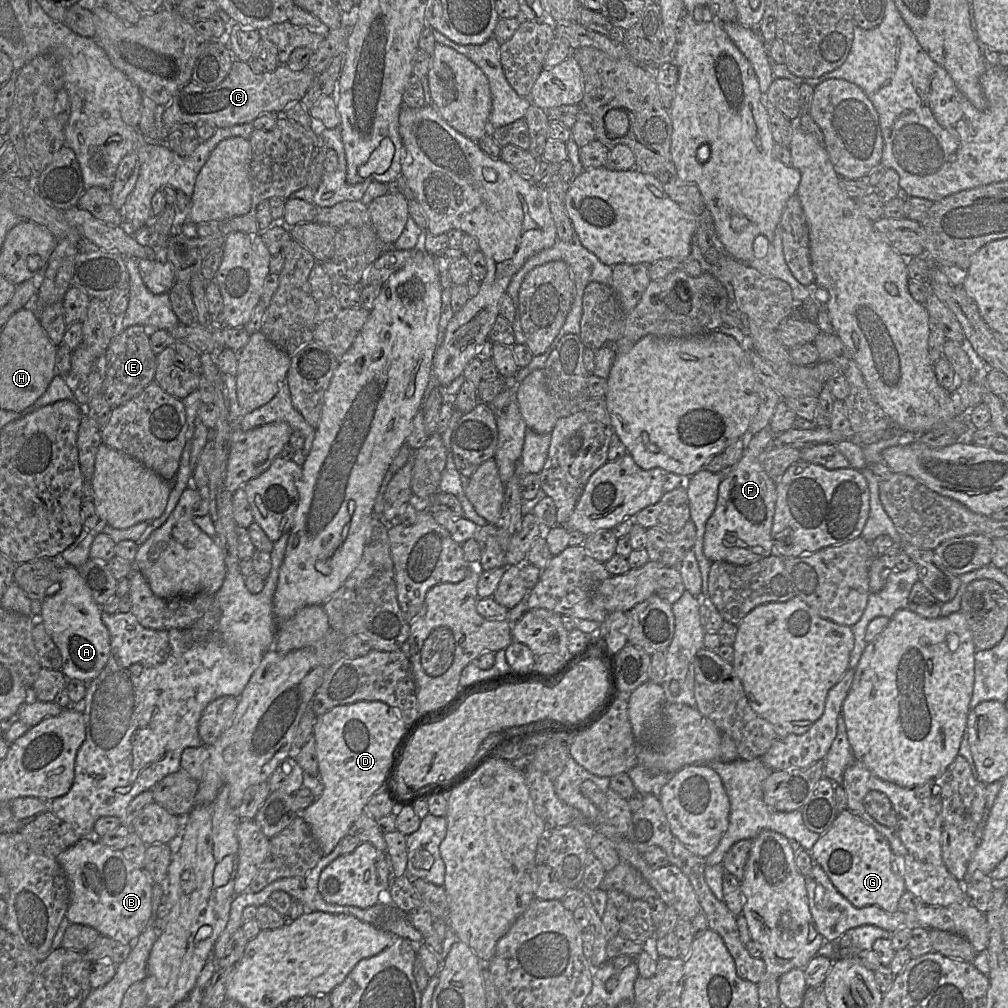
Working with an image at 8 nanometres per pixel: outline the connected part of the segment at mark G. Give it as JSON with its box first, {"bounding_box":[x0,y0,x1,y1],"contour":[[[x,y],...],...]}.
{"bounding_box":[810,809,906,913],"contour":[[[845,809],[837,815],[833,824],[824,834],[820,834],[810,854],[814,862],[822,867],[834,887],[855,907],[875,905],[884,911],[894,913],[899,910],[899,900],[906,891],[904,877],[898,874],[896,857],[887,839],[872,825]]]}

